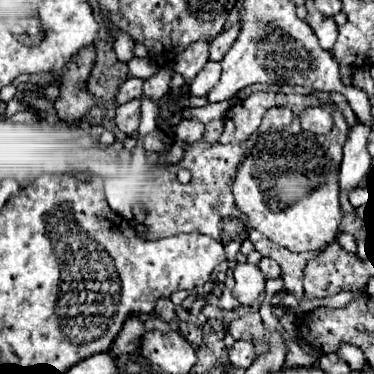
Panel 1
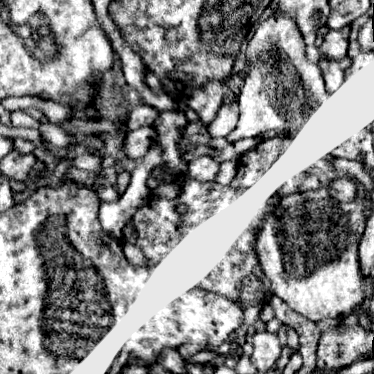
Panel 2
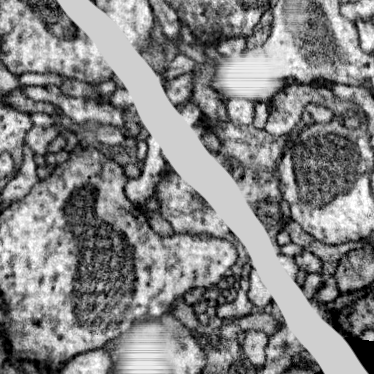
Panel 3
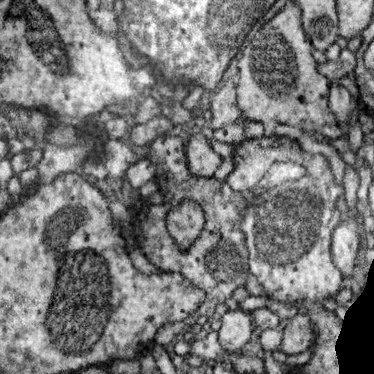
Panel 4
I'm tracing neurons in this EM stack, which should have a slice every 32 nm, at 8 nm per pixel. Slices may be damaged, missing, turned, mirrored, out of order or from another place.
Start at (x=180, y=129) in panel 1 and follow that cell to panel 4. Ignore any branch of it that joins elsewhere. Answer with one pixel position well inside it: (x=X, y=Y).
(x=202, y=161)

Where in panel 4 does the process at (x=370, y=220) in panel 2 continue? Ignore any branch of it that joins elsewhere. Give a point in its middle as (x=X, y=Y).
(x=345, y=242)

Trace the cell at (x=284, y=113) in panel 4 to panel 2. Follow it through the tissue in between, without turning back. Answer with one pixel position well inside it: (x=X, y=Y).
(x=283, y=88)

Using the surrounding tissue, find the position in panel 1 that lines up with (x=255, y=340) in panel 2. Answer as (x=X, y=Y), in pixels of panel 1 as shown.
(x=236, y=274)

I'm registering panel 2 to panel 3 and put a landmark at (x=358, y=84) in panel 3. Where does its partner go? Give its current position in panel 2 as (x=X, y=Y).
(x=353, y=157)

